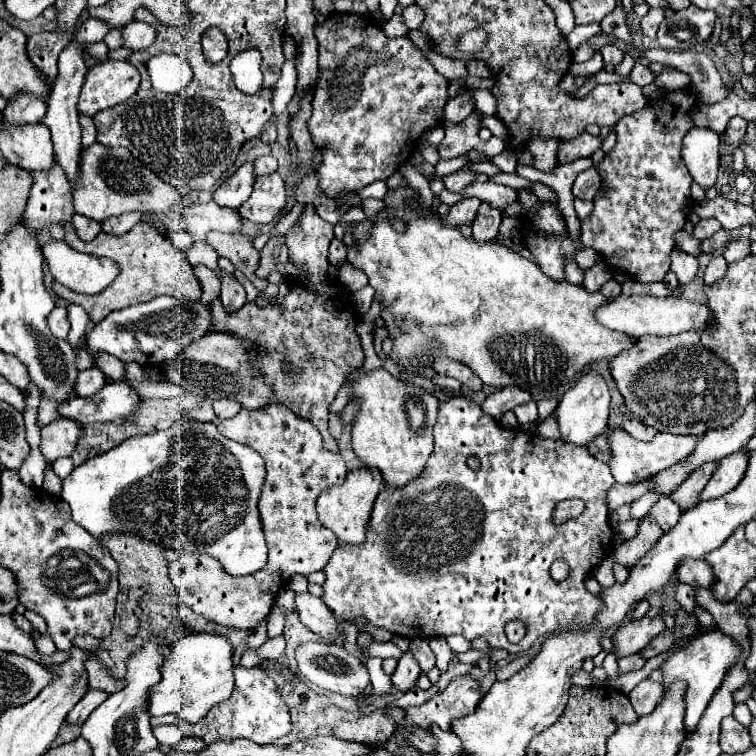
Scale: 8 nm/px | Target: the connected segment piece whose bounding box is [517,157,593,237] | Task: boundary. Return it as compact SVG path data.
M583 157L583 159L577 159L577 161L571 161L571 163L565 163L565 165L559 165L555 167L553 171L539 171L535 167L525 167L525 165L517 165L517 175L519 177L525 177L525 179L533 179L533 181L541 181L549 187L553 187L553 191L557 193L559 201L557 201L557 207L563 211L563 215L567 217L567 229L571 233L579 233L579 219L577 219L577 213L573 209L573 193L571 193L571 185L575 181L575 177L589 169L593 165L591 157Z

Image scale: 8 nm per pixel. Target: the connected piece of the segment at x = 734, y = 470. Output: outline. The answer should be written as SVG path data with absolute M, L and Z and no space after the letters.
M743 449L719 459L713 477L709 479L707 487L701 493L701 501L721 497L723 493L735 489L735 485L743 479L747 463L749 463L749 451L743 451Z

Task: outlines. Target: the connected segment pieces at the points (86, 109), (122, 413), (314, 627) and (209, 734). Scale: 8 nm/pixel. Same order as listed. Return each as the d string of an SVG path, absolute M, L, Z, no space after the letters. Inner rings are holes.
M107 59L85 77L79 97L79 113L93 117L97 111L119 105L139 89L139 71L129 61Z
M107 383L95 397L73 397L71 401L67 401L67 405L59 405L59 415L75 419L81 425L95 421L119 421L131 417L139 409L141 401L143 397L139 397L139 393L129 383Z
M301 593L295 597L295 605L299 611L301 623L309 627L313 633L317 633L327 641L345 641L343 633L337 627L335 615L319 597L313 597L311 593Z
M235 667L233 675L235 675L233 695L227 701L223 701L221 705L215 705L211 709L211 713L207 713L203 717L203 721L199 721L195 725L183 725L183 735L199 737L207 745L211 745L215 741L233 741L239 737L265 745L265 743L273 743L273 741L285 737L291 731L291 717L289 717L287 705L283 703L283 699L279 695L275 681L257 667L251 667L251 669Z

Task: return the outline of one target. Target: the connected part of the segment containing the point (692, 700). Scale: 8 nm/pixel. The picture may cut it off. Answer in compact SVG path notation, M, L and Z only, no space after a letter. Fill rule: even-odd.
M715 629L715 631L705 631L699 637L695 637L689 645L685 645L683 649L675 651L663 665L663 685L673 683L675 679L683 679L687 681L687 695L685 695L685 703L687 703L687 711L685 711L685 727L691 731L697 727L703 711L707 709L711 697L715 695L715 691L721 687L723 679L729 675L731 667L739 661L741 657L741 643L731 637L725 635L723 631Z

